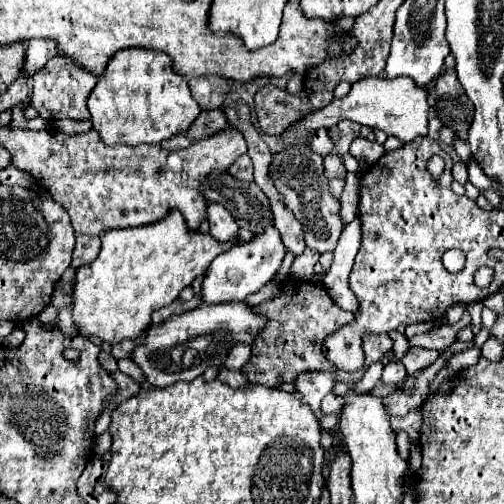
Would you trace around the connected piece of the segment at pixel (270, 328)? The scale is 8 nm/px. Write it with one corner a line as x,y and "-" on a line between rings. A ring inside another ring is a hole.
288,277
282,283
282,295
258,305
256,309
268,317
268,325
260,333
260,337
252,343
252,357
244,365
242,371
246,373
246,377
252,383
258,383
264,387
278,387
282,381
292,383
296,379
296,375
304,373
304,371
330,371
336,375
336,381
356,383
362,379
364,371
372,363
380,361
392,349
392,339
388,333
380,333
380,335
368,333
368,337
364,337
366,363
358,373
346,373
346,371
332,367
332,363
326,361
326,357
322,355
322,349
320,349
322,341
326,335
330,335
336,329
340,329
342,325
350,323
354,319
354,315
350,311
340,309
328,297
328,293
326,293
326,289
322,289
322,285
314,285
310,281
298,281
294,277

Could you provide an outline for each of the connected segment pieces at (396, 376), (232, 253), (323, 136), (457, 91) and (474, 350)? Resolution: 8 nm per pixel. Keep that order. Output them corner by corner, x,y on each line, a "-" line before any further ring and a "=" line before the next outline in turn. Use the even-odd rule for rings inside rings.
388,363
382,373
382,381
386,385
400,385
406,379
406,367
402,363
=
270,225
262,233
254,235
248,243
238,243
230,251
218,255
212,265
208,267
202,287
200,287
200,299
204,305
216,305
216,303
232,303
232,301
244,301
248,295
256,293
256,289
264,287
268,281
274,279
282,259
286,255
286,247
282,243
280,231
=
318,129
318,131
314,133
312,141
310,141
310,149
312,149
314,153
320,153
322,157
330,155
332,149
334,149
334,143
332,143
330,133
328,133
326,129
=
446,69
436,79
436,113
442,125
458,135
466,135
472,123
472,101
464,93
454,69
=
473,346
464,351
454,354
448,361
447,367
454,369
454,371
460,371
478,362
481,356
479,347

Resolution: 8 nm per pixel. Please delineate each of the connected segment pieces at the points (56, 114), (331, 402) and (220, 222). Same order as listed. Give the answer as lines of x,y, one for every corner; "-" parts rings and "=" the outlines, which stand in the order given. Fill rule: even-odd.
56,55
52,57
38,73
34,73
32,77
32,107
38,109
40,117
44,119
78,119
78,121
86,121
90,119
90,111
86,107
86,99
90,95
90,91
94,89
98,77
80,69
80,65
72,65
72,61
64,61
64,57
=
328,393
322,401
322,413
340,413
340,405
344,403
342,397
334,395
334,393
=
210,203
208,223
210,223
210,235
218,241
232,241
238,237
236,221
232,221
232,215
218,203

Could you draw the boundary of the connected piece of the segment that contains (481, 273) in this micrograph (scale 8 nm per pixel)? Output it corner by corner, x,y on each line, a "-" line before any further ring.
484,266
480,267
474,274
474,282
478,287
487,287
493,279
493,269

